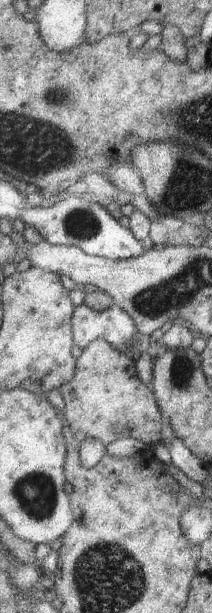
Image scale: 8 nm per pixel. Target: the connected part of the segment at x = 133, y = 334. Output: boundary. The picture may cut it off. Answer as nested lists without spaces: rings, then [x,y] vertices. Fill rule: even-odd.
[[[84,303],[74,310],[74,339],[81,349],[94,340],[105,339],[119,352],[131,357],[131,342],[137,338],[137,324],[134,318],[119,306],[99,311]]]

